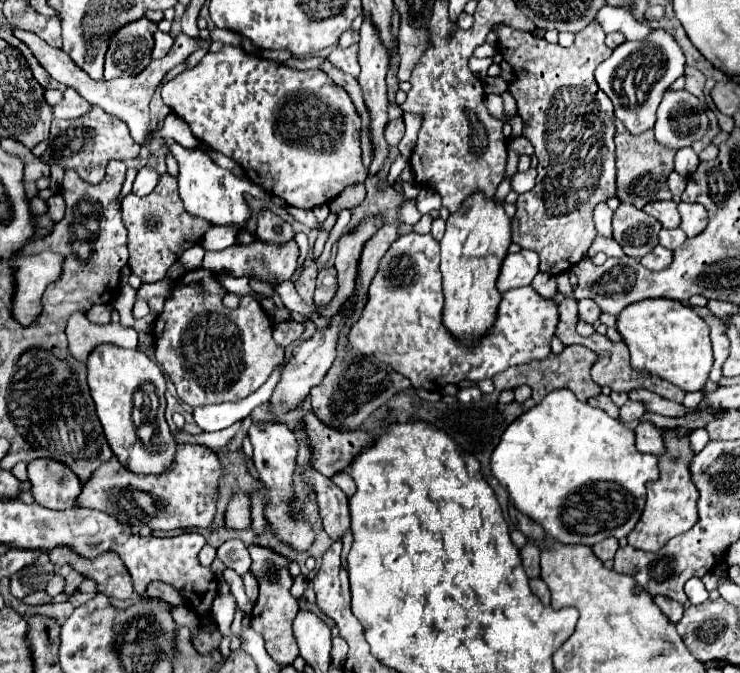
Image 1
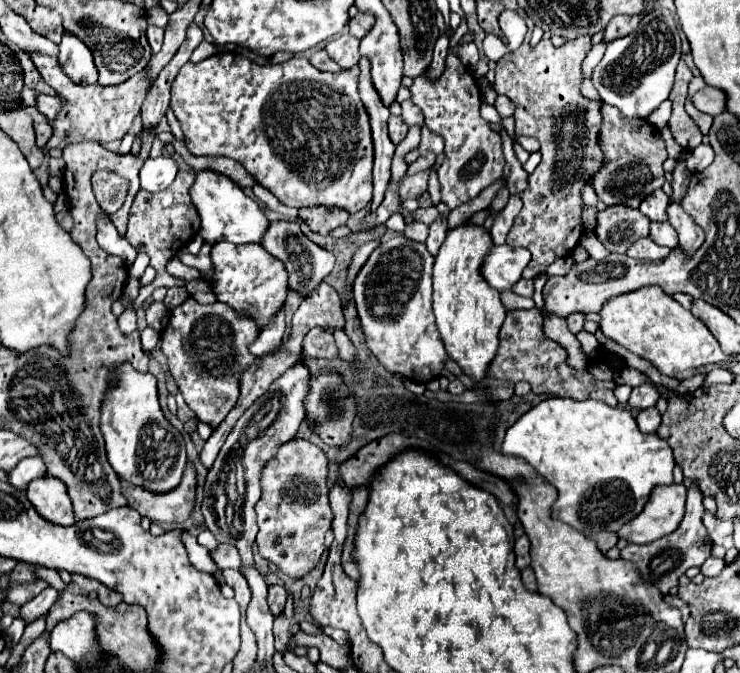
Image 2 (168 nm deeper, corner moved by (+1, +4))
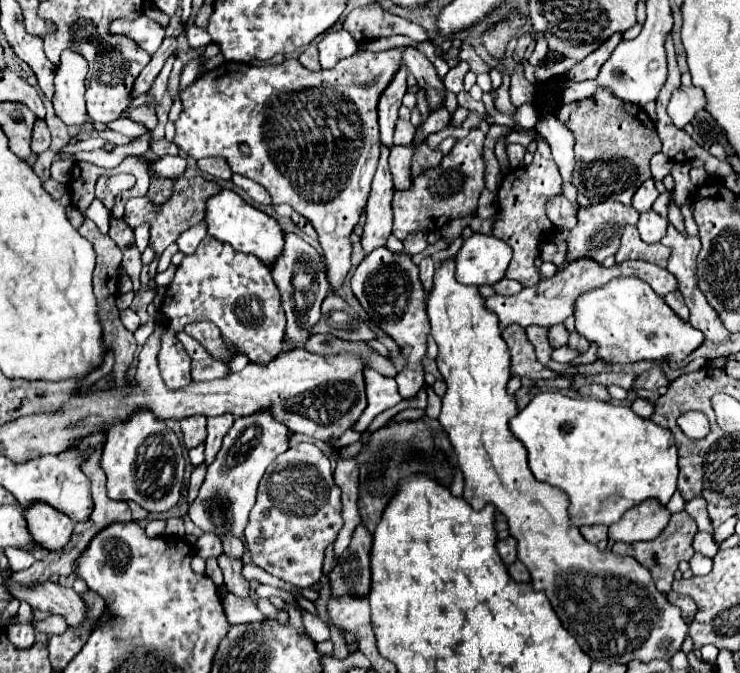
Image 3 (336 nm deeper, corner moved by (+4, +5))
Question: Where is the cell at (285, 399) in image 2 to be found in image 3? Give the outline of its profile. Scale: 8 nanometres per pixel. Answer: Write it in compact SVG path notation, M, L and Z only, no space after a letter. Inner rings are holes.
M253 413L235 419L231 433L225 435L223 447L207 469L195 503L189 507L191 521L207 533L243 537L251 505L255 503L259 481L277 455L289 449L289 429L273 419L271 413Z

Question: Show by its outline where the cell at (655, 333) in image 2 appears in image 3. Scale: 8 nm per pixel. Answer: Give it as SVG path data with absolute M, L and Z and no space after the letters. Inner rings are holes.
M619 277L609 281L599 289L591 289L575 301L575 329L587 341L597 343L597 359L605 363L635 363L635 361L663 361L671 357L673 361L683 361L689 353L693 353L703 343L703 333L693 329L689 323L681 321L673 309L645 283L635 277Z

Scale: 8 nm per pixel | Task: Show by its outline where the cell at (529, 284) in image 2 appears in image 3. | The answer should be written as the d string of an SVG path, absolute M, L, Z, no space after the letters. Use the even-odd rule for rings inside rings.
M501 279L501 281L497 281L497 283L493 285L493 289L495 289L495 293L499 293L499 295L515 295L517 291L523 289L523 285L517 283L517 281L511 281L511 279Z

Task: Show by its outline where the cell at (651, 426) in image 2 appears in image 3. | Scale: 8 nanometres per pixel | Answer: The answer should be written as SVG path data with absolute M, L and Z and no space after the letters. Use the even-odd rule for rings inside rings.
M635 399L635 403L631 405L631 409L639 415L639 417L651 417L653 415L653 403L649 403L647 399Z

